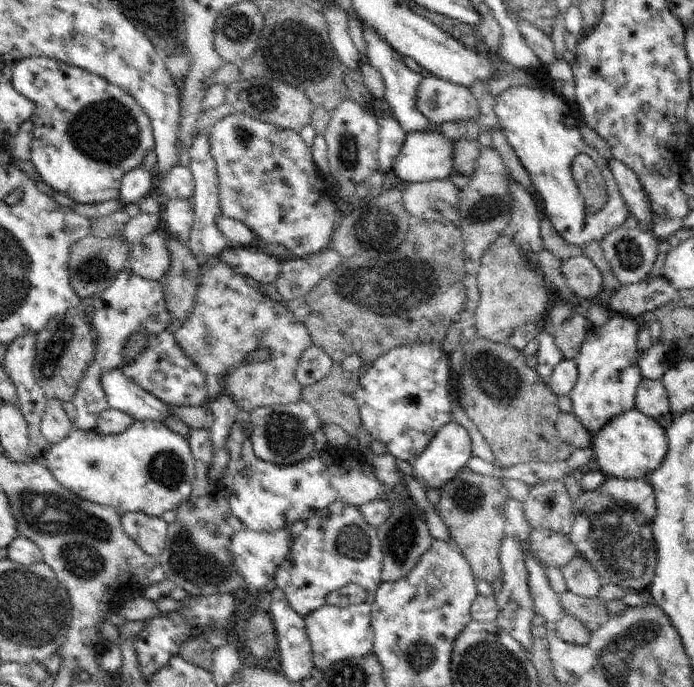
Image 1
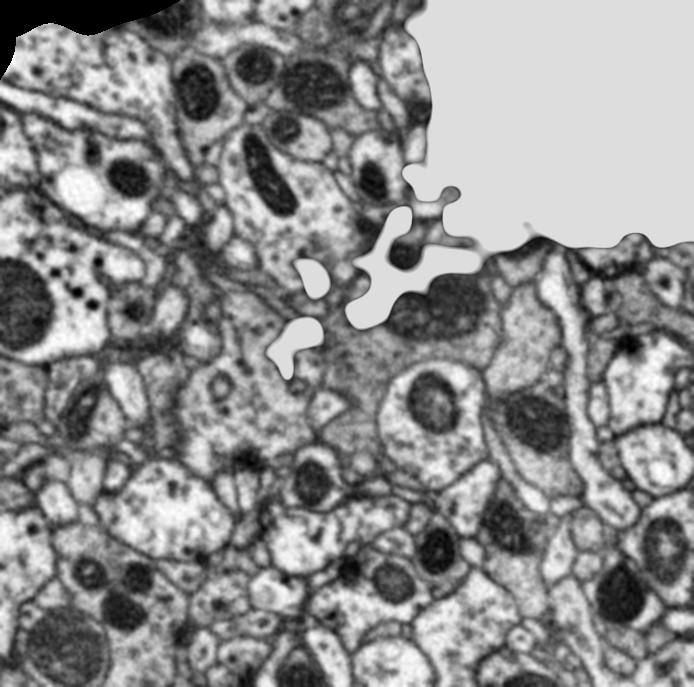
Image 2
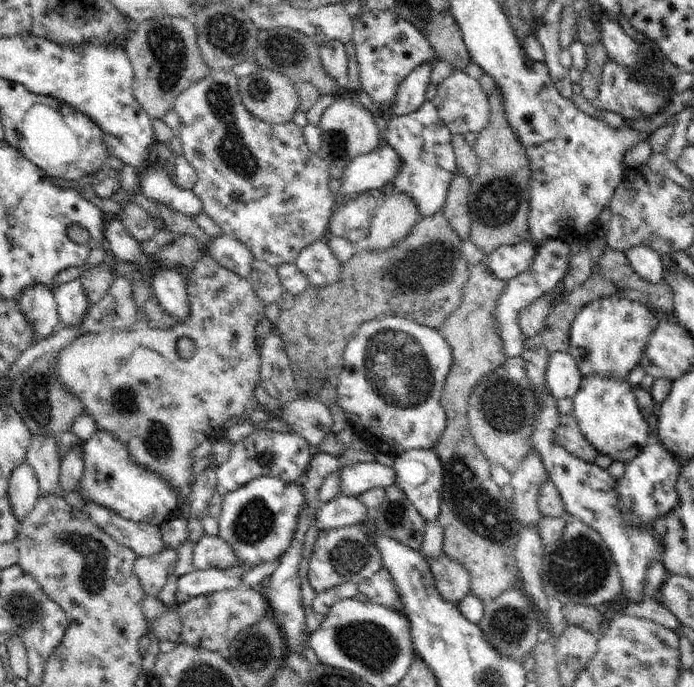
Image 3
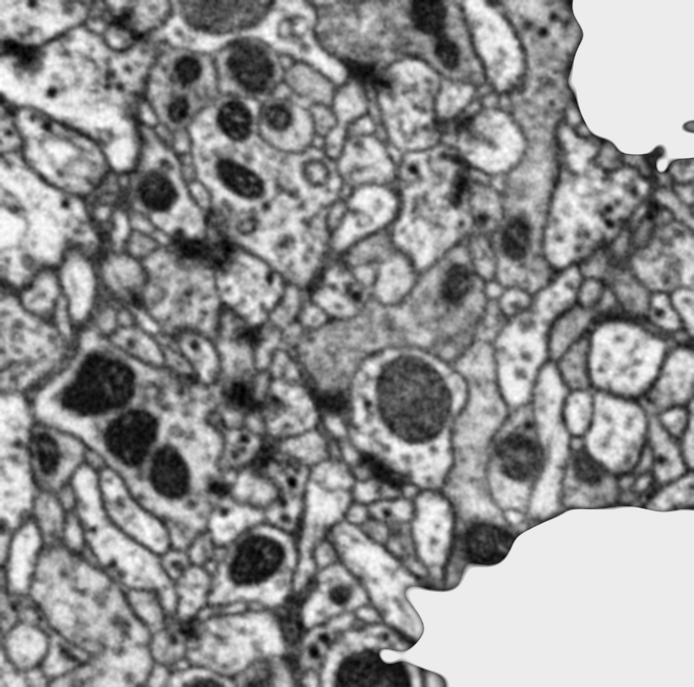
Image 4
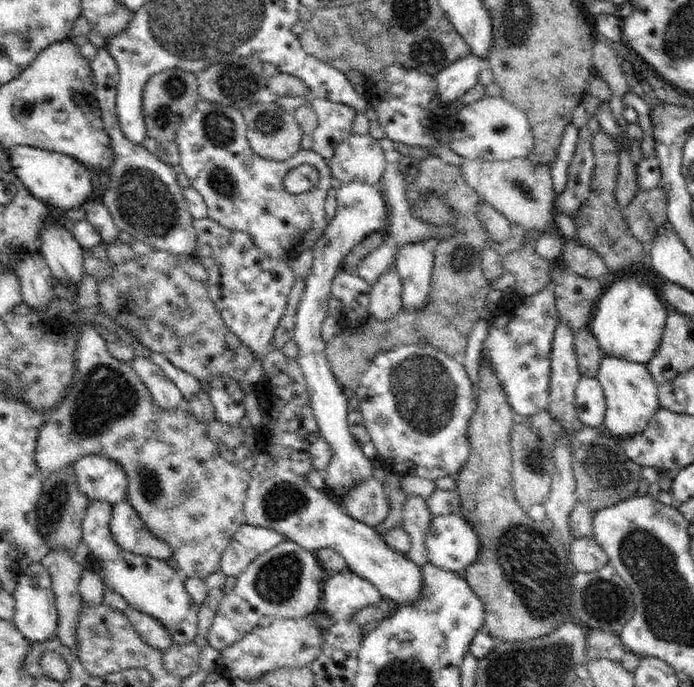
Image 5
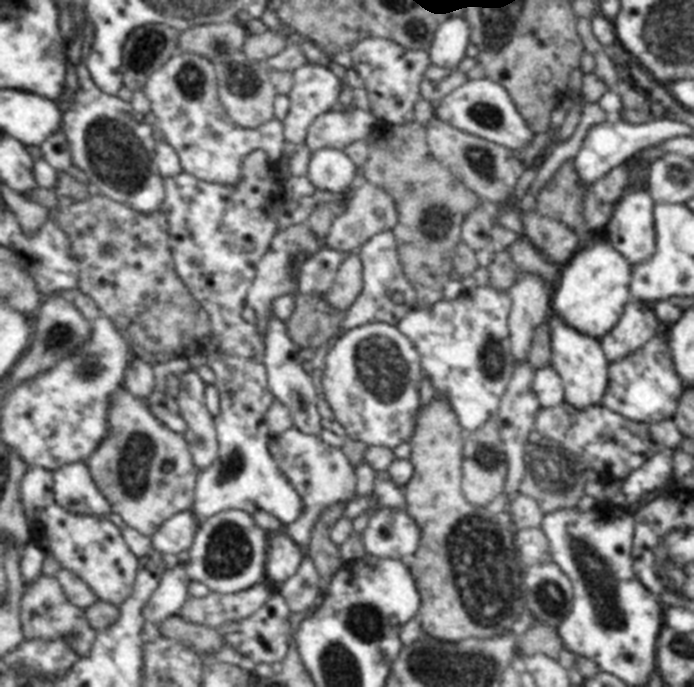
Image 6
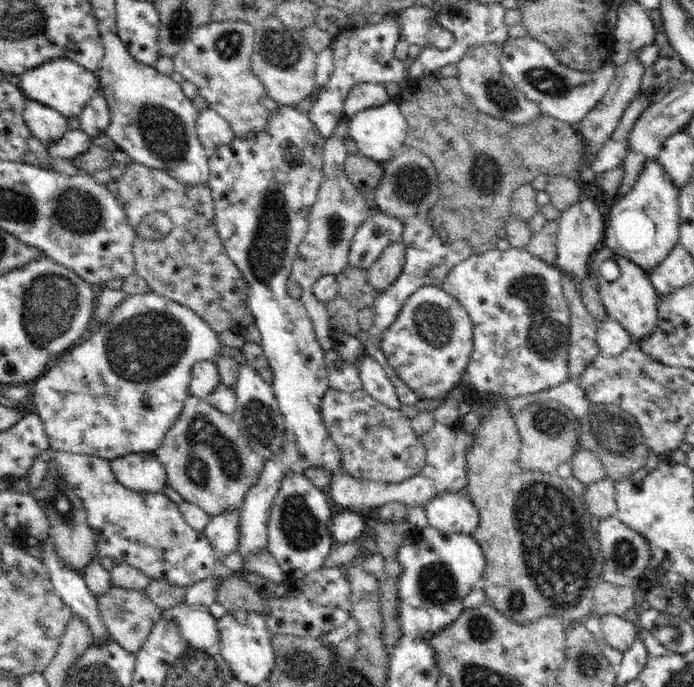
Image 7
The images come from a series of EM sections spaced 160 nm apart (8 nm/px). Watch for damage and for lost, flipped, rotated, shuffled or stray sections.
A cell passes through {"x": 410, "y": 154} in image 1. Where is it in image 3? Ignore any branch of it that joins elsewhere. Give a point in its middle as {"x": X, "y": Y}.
{"x": 373, "y": 173}

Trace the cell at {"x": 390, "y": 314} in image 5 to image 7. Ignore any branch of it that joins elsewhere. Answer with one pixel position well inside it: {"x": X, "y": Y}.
{"x": 391, "y": 264}

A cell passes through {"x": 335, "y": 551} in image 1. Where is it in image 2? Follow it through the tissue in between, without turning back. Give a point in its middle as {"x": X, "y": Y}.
{"x": 375, "y": 587}

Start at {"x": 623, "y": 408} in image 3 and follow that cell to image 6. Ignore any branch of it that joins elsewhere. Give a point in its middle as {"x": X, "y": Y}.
{"x": 578, "y": 360}

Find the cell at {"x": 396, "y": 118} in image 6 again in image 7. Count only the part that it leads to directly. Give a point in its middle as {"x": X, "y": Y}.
{"x": 420, "y": 26}

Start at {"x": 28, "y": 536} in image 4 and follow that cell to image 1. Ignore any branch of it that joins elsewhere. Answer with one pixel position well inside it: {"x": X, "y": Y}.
{"x": 12, "y": 428}

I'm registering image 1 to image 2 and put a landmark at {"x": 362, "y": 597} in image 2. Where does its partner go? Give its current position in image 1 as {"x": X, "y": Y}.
{"x": 322, "y": 563}

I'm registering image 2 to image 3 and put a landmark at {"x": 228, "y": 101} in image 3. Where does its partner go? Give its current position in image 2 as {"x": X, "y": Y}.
{"x": 255, "y": 138}

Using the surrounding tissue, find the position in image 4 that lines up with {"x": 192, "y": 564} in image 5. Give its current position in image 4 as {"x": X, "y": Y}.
{"x": 170, "y": 547}

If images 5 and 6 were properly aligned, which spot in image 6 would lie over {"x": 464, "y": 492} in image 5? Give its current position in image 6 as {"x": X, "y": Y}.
{"x": 414, "y": 473}

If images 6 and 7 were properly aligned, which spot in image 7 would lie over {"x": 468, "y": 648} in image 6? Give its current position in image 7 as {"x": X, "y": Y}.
{"x": 538, "y": 607}

